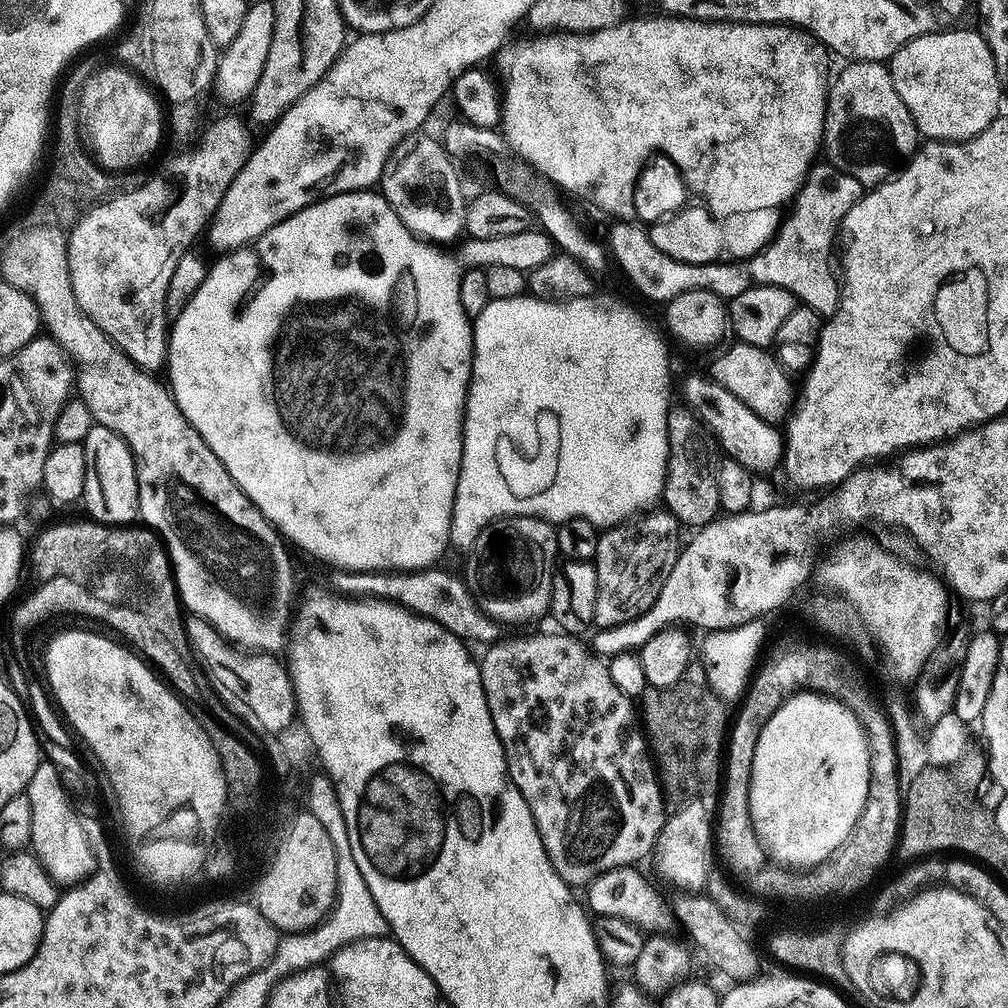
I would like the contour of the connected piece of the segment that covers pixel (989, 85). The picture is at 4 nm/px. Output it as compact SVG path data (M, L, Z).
M956 28L953 32L927 32L906 42L906 46L892 55L890 71L894 90L906 102L917 133L928 136L924 138L929 141L969 140L989 128L1001 115L1000 76L996 73L990 46L979 31Z

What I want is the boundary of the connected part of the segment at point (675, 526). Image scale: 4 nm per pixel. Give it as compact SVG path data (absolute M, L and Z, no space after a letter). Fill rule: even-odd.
M644 510L627 520L600 532L594 557L598 594L594 598L593 625L597 629L616 627L630 617L636 596L660 576L660 567L675 560L682 551L682 525L676 515L667 510Z

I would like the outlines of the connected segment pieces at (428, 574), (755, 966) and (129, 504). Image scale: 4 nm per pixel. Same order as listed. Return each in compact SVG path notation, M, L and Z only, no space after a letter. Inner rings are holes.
M440 566L421 568L414 572L400 572L400 598L396 605L438 622L446 630L457 634L464 632L492 632L498 628L497 621L487 616L480 608L480 603L469 592L467 584L459 575L451 576L443 572Z
M676 894L670 900L670 908L674 913L674 920L681 924L688 931L692 938L691 943L697 949L701 948L722 971L736 982L753 979L761 975L760 956L756 948L747 940L749 938L743 931L729 923L727 916L715 905L715 902L706 894ZM676 911L676 916L675 912Z
M93 423L90 434L82 441L86 454L86 486L82 504L88 507L87 515L92 520L109 526L128 526L140 515L140 503L138 502L138 478L136 477L136 463L132 452L126 446L126 442L114 430L106 426Z

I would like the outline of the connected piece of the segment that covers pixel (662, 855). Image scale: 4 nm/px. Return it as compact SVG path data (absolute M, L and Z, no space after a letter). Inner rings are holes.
M689 802L675 809L676 813L669 815L664 821L664 828L660 831L660 839L656 841L654 857L661 872L680 890L700 890L705 887L709 872L713 871L714 864L714 820L708 817L708 808L704 802Z

